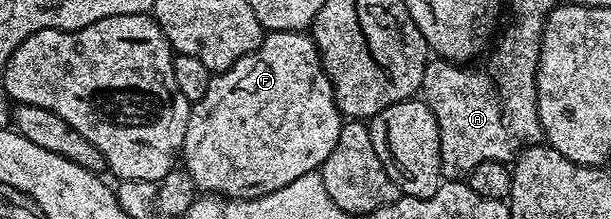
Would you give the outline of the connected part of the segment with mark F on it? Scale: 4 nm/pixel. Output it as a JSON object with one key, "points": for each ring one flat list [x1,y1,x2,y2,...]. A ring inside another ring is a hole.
{"points":[[306,31,267,32,256,51,236,59,230,69,211,76,204,99,191,104,180,161,203,194,236,201,256,199,272,195,272,191,280,191,288,183,296,183,300,175,321,170,324,159,336,147,336,139,340,139,343,124,334,88,324,71,313,36]]}

